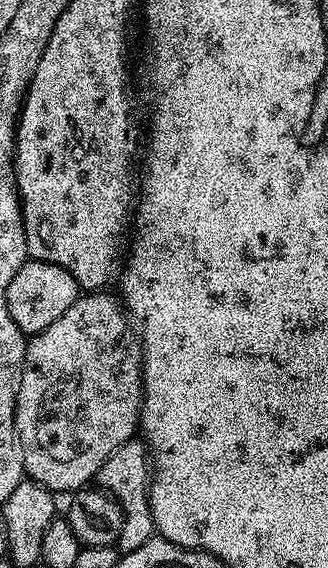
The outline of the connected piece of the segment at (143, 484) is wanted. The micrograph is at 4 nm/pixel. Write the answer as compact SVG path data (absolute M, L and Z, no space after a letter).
M130 440L124 442L99 468L95 482L100 489L104 490L110 498L121 505L123 516L123 528L119 546L122 551L128 552L135 548L143 548L147 540L155 537L153 528L153 517L149 511L149 480L151 477L151 455L141 440Z

